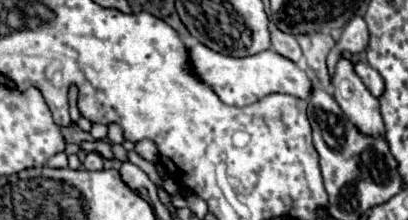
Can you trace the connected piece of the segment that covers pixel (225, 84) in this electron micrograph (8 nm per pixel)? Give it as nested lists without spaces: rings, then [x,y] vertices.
[[[198,43],[196,47],[190,47],[190,59],[196,75],[200,75],[200,79],[204,79],[204,83],[208,83],[226,105],[252,105],[270,93],[286,93],[298,99],[308,99],[312,93],[312,77],[308,71],[300,69],[294,61],[276,51],[262,51],[260,55],[232,59],[216,51],[208,51],[208,47]]]

